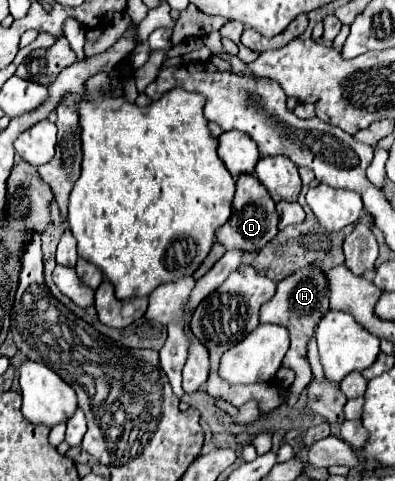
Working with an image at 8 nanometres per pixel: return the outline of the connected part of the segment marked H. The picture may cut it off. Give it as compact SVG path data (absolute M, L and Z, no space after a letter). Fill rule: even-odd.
M307 266L299 272L295 272L293 276L281 280L277 284L275 296L261 308L261 322L281 324L291 334L291 346L289 346L289 350L283 358L283 366L291 368L297 374L295 382L289 386L289 398L287 398L289 406L295 406L301 392L305 390L305 386L311 380L311 366L309 366L309 360L307 360L307 342L313 336L313 326L319 320L319 314L327 308L329 308L329 296L325 292L325 276L315 266Z

